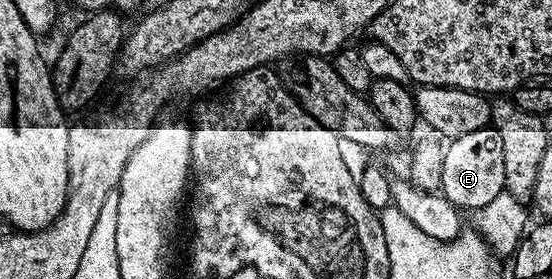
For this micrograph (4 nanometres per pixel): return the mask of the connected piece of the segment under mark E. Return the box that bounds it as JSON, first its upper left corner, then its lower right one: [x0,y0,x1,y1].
[439,127,506,211]

